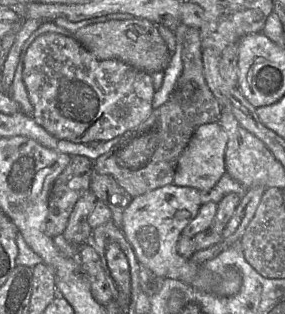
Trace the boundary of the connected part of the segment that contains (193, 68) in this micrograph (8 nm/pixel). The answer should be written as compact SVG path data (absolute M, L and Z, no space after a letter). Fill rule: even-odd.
M187 26L181 58L183 70L168 100L159 108L154 109L140 125L119 136L117 143L108 152L93 161L94 172L112 176L133 198L173 184L179 159L195 131L202 125L218 123L220 118L222 111L220 103L209 89L204 76L201 35L198 28Z

